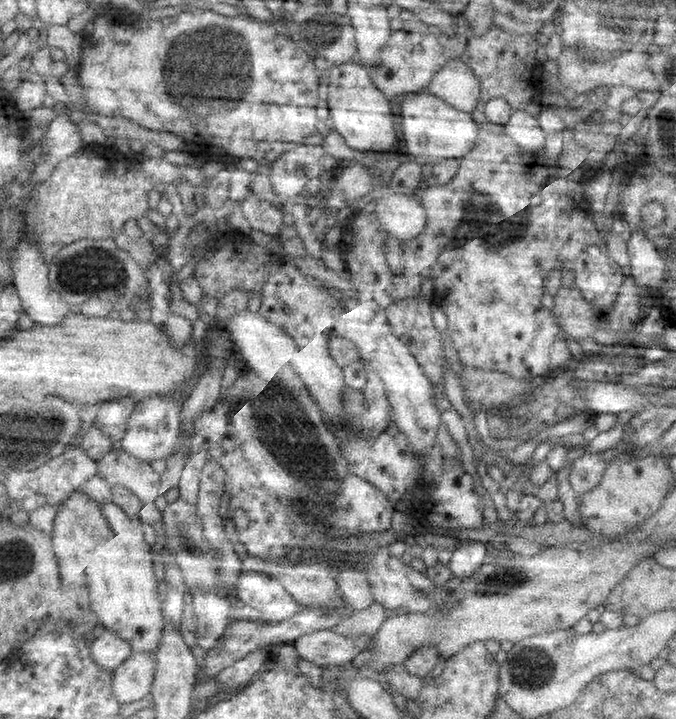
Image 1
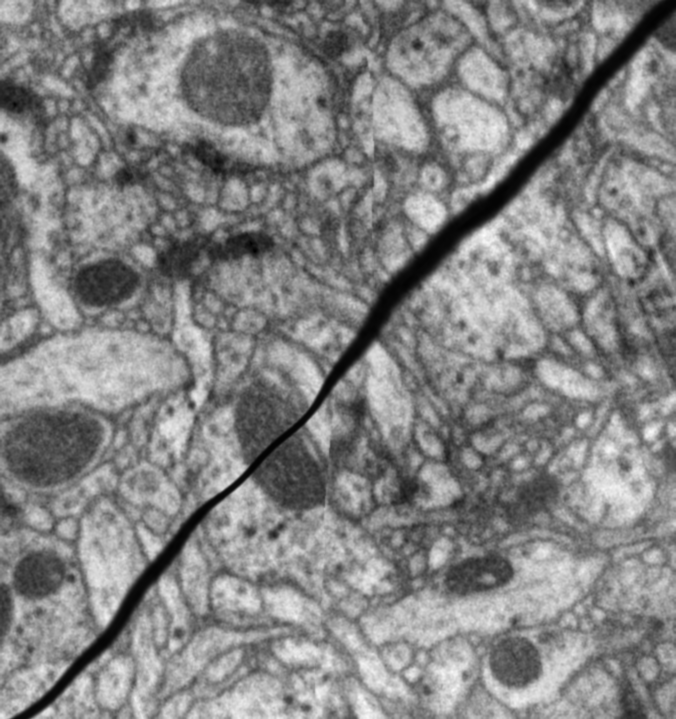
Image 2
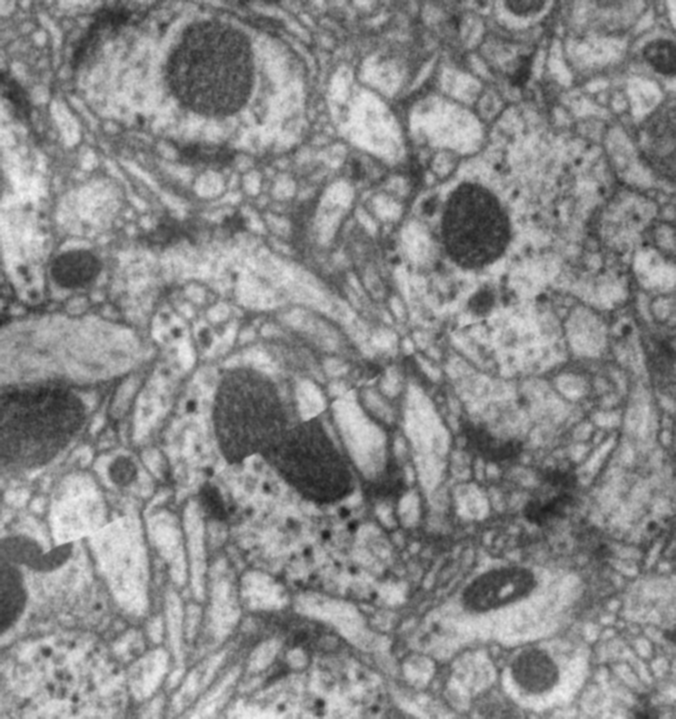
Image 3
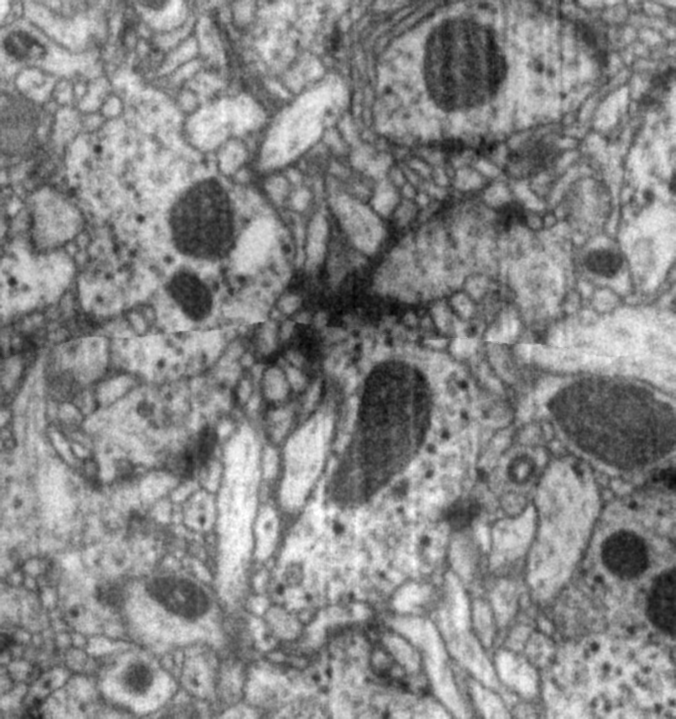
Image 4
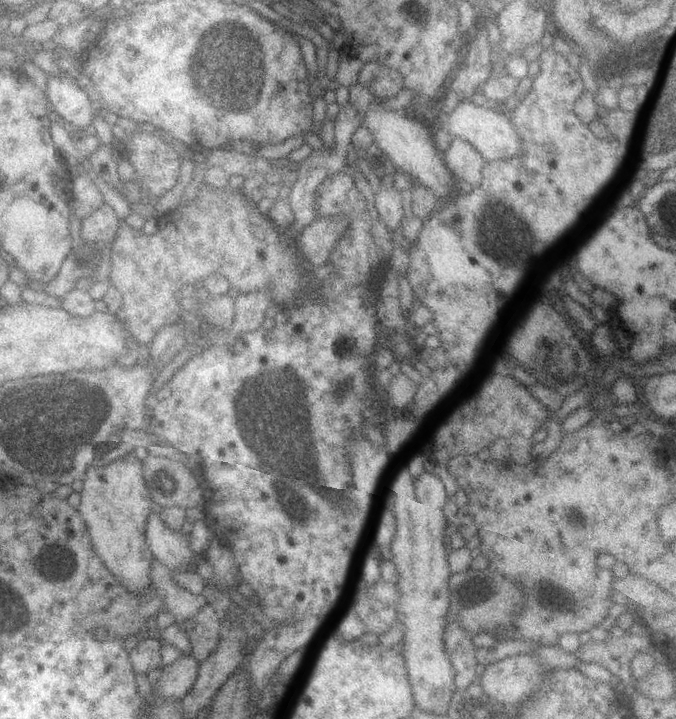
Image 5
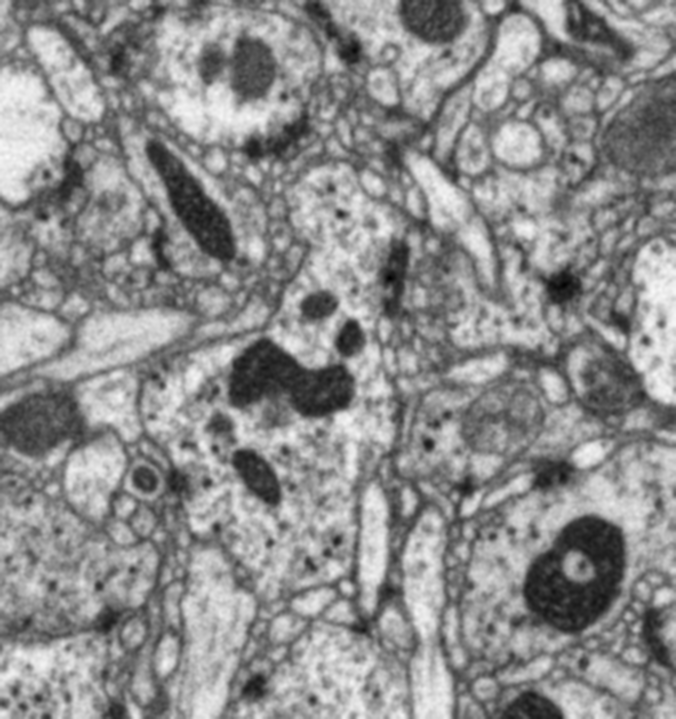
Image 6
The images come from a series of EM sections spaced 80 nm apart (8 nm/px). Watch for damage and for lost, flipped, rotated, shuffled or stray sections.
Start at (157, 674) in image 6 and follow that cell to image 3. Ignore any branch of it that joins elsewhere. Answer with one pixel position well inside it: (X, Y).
(146, 676)

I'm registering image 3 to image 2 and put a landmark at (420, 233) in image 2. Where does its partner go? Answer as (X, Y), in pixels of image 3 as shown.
(383, 229)

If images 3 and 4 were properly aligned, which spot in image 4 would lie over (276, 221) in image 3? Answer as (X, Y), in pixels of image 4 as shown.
(400, 214)

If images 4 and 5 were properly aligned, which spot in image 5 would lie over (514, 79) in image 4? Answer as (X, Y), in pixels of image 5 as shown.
(170, 80)

